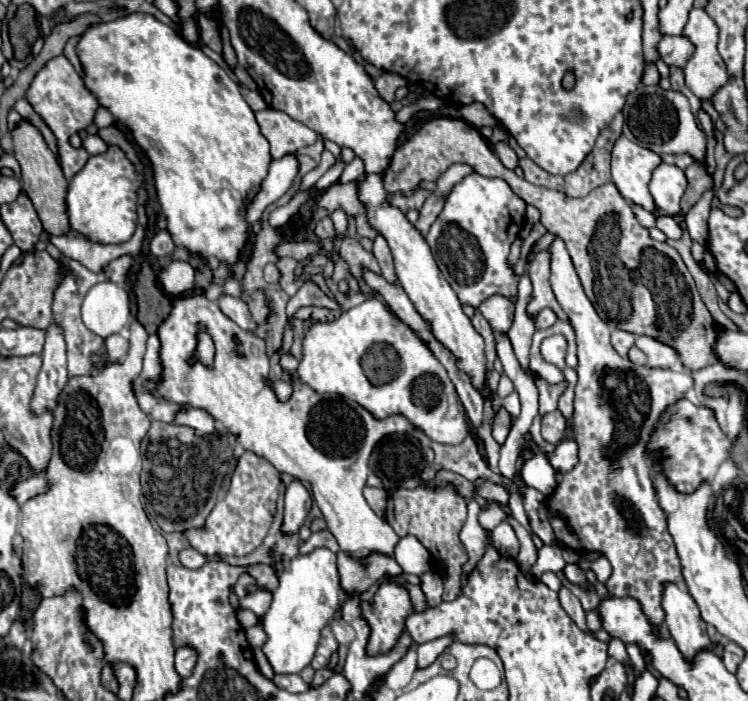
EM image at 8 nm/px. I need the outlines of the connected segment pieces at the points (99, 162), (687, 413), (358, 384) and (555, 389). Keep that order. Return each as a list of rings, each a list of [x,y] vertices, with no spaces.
[[[108,146],[106,152],[90,156],[86,166],[70,180],[70,190],[66,196],[68,220],[72,230],[98,244],[128,242],[138,226],[136,204],[140,186],[142,182],[138,178],[136,166],[118,146]]]
[[[680,398],[672,406],[668,406],[654,424],[650,440],[646,444],[646,456],[650,458],[652,466],[656,464],[656,460],[660,460],[662,472],[676,492],[692,494],[704,482],[712,484],[718,466],[726,458],[730,458],[730,448],[732,442],[720,430],[712,408],[696,406],[688,398]]]
[[[368,298],[364,304],[346,310],[334,322],[312,324],[304,336],[298,376],[304,380],[304,384],[308,384],[320,394],[332,392],[356,400],[360,406],[368,408],[376,418],[404,414],[434,442],[460,444],[470,432],[466,410],[462,402],[458,402],[456,388],[448,378],[444,366],[434,358],[430,348],[404,322],[394,318],[376,298]]]
[[[528,372],[528,374],[530,374],[530,378],[534,380],[534,384],[536,384],[536,388],[538,388],[538,394],[540,394],[538,414],[544,416],[544,414],[548,414],[548,412],[554,412],[554,410],[556,410],[556,404],[558,404],[558,396],[566,390],[566,382],[552,386],[552,384],[544,382],[540,376],[536,376],[534,372]]]

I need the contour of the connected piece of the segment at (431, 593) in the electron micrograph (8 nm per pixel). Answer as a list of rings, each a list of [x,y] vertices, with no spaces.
[[[426,572],[420,576],[422,578],[422,590],[426,594],[428,606],[436,606],[442,602],[442,592],[444,592],[444,582],[436,572]]]

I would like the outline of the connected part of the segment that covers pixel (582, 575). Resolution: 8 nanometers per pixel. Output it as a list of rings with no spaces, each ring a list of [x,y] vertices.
[[[568,564],[568,566],[564,568],[564,574],[566,574],[566,578],[568,578],[570,582],[574,582],[574,584],[582,584],[582,586],[588,586],[586,572],[584,572],[582,568],[578,568],[576,564]]]

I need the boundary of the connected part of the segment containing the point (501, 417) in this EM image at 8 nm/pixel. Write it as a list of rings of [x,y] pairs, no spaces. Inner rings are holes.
[[[500,406],[496,412],[494,412],[494,418],[492,418],[492,438],[502,446],[508,438],[508,432],[510,432],[510,426],[512,426],[512,416]]]

